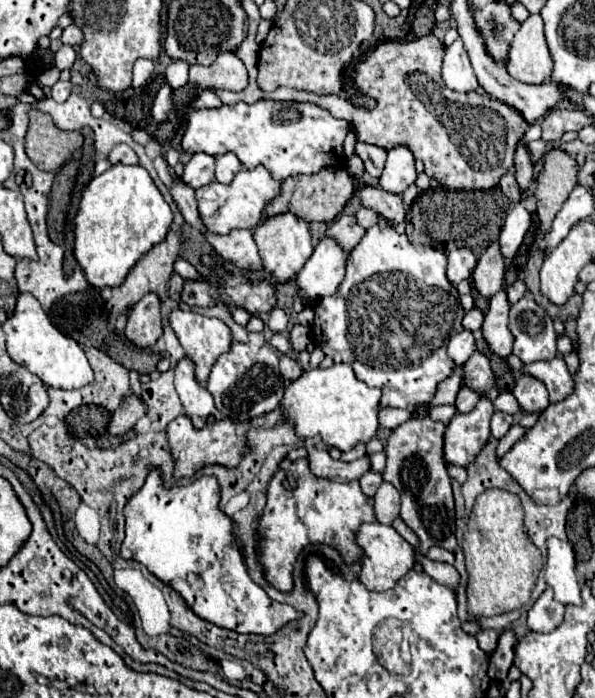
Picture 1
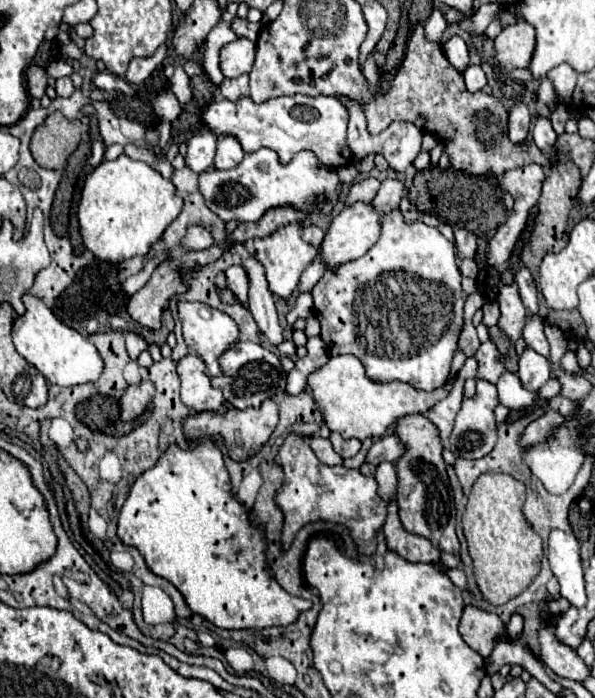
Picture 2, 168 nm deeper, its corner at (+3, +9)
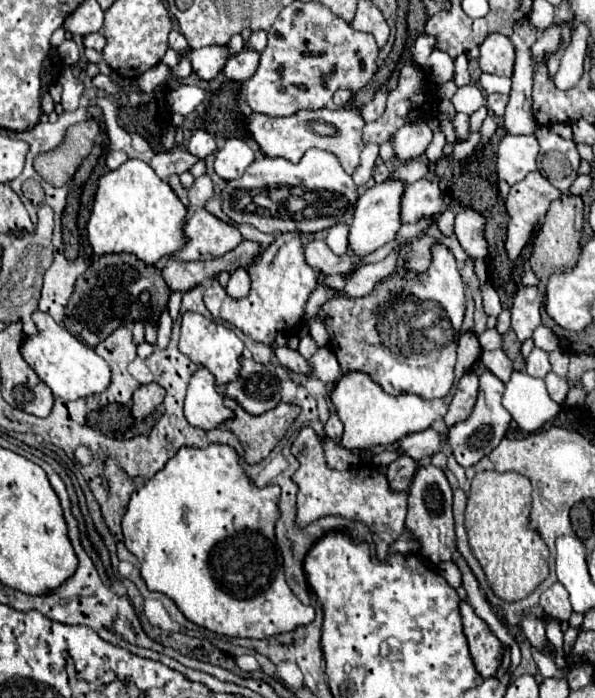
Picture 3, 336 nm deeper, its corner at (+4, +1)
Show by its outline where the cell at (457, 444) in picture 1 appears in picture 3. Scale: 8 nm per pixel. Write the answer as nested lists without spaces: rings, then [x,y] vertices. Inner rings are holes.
[[[485,370],[479,376],[479,398],[477,398],[477,404],[475,404],[471,416],[467,420],[463,420],[463,422],[459,422],[459,424],[449,428],[449,446],[451,446],[455,458],[457,458],[457,462],[461,466],[477,464],[505,436],[505,432],[509,428],[509,422],[511,422],[511,414],[501,404],[503,392],[505,392],[505,384],[493,372]]]

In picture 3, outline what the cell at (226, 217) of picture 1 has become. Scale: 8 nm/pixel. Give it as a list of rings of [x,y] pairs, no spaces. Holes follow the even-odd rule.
[[[311,148],[303,154],[299,164],[293,164],[285,158],[263,158],[255,160],[249,170],[237,178],[227,182],[227,186],[221,192],[223,212],[235,222],[235,224],[251,224],[261,232],[281,234],[281,232],[319,232],[327,230],[337,222],[351,222],[357,202],[357,184],[353,182],[351,174],[347,174],[339,158],[333,152],[325,152],[319,148]]]

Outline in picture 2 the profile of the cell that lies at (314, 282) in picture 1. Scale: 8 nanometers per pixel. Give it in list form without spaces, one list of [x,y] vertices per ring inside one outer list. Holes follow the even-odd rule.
[[[358,202],[354,206],[348,206],[338,216],[332,218],[332,222],[326,230],[326,236],[320,244],[316,260],[320,260],[326,266],[326,270],[336,270],[342,264],[352,262],[352,260],[360,258],[362,254],[366,254],[370,250],[370,246],[378,240],[378,234],[380,234],[380,214],[370,204]]]

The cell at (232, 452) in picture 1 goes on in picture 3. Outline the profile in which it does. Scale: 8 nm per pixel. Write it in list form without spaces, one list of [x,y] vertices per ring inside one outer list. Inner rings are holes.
[[[227,398],[227,404],[235,410],[235,418],[225,422],[225,426],[237,434],[241,444],[247,448],[245,460],[249,464],[257,464],[275,448],[275,444],[285,436],[285,432],[291,428],[291,424],[299,416],[299,406],[281,402],[277,408],[263,412],[259,416],[253,416],[245,412],[235,400]]]

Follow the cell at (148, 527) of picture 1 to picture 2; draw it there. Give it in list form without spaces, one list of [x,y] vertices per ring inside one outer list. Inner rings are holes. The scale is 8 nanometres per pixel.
[[[202,442],[192,450],[180,450],[172,444],[150,470],[140,474],[122,506],[122,514],[118,518],[118,538],[122,544],[138,548],[146,566],[156,576],[172,582],[182,592],[188,606],[218,628],[260,630],[270,626],[288,626],[300,612],[312,608],[312,602],[288,594],[274,580],[270,568],[266,566],[264,534],[250,524],[246,508],[232,498],[222,452],[214,446],[214,442]]]

